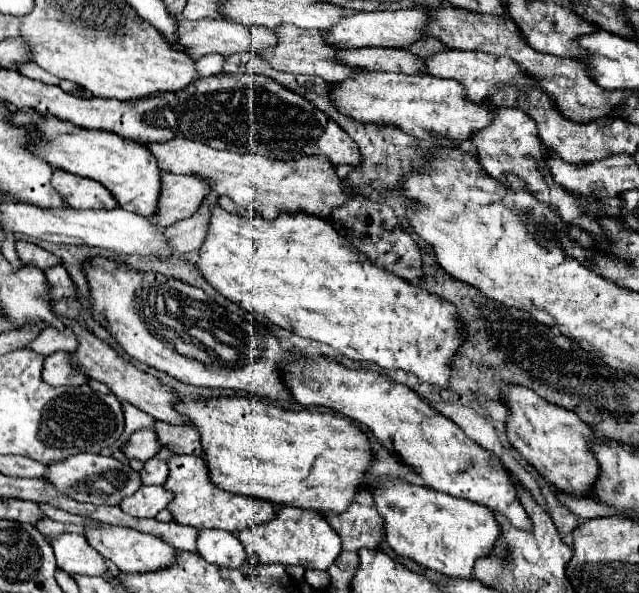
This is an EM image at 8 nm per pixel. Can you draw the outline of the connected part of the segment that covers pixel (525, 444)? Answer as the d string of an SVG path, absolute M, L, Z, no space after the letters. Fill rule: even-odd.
M501 383L501 393L509 411L505 423L509 443L557 489L581 497L593 497L591 485L599 475L599 465L587 449L587 441L595 437L589 425L585 425L575 411L553 405L527 387Z

